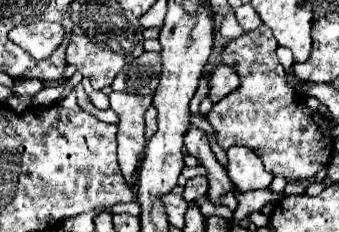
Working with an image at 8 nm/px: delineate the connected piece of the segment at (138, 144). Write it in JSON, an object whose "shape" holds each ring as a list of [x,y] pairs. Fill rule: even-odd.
{"shape":[[[113,91],[110,107],[119,115],[119,165],[125,179],[131,183],[133,171],[139,165],[137,155],[145,149],[145,111],[151,107],[154,94],[140,95],[127,91]]]}

